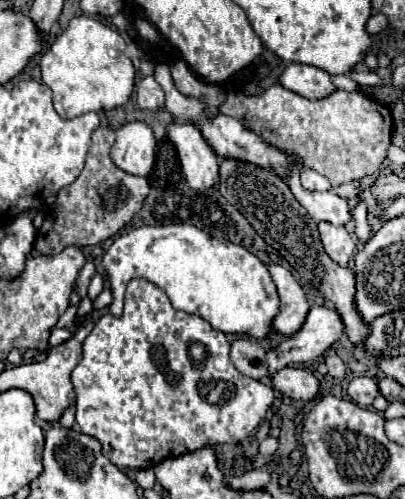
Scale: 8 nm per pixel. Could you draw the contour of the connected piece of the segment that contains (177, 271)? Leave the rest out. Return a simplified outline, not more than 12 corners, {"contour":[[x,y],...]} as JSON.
{"contour":[[191,224],[121,234],[103,266],[113,316],[147,278],[225,334],[267,338],[267,264]]}

